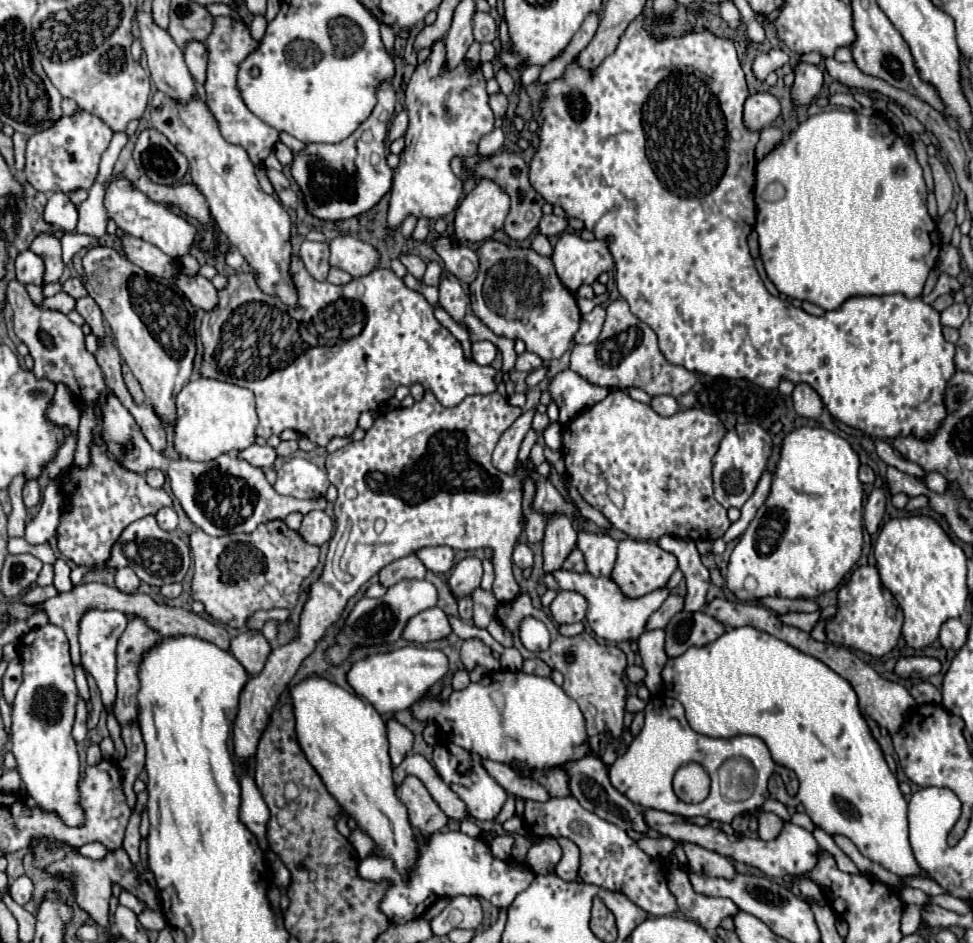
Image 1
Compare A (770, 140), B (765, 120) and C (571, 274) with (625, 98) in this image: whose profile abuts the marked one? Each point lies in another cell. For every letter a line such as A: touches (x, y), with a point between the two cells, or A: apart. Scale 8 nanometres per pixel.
A: touches (756, 145)
B: touches (743, 118)
C: touches (609, 250)

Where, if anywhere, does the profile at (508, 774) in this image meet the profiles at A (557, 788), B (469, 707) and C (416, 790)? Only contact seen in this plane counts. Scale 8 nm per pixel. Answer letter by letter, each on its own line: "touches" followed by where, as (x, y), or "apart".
A: touches (541, 785)
B: touches (507, 765)
C: apart

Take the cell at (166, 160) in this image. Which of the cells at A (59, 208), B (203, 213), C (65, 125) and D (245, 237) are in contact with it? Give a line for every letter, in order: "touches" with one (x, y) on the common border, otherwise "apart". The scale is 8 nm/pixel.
A: apart
B: touches (160, 183)
C: apart
D: touches (173, 145)

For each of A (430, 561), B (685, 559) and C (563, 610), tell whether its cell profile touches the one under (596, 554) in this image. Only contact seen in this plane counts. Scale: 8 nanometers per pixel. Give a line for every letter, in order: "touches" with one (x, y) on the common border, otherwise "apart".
A: apart
B: apart
C: apart

